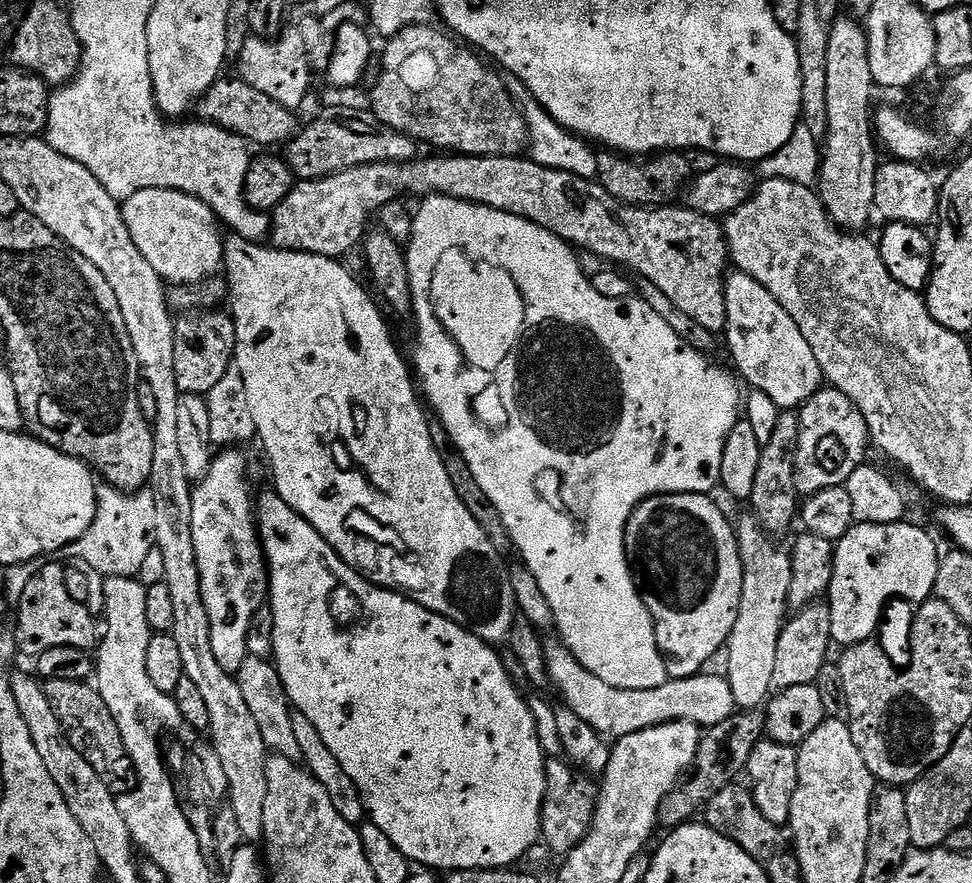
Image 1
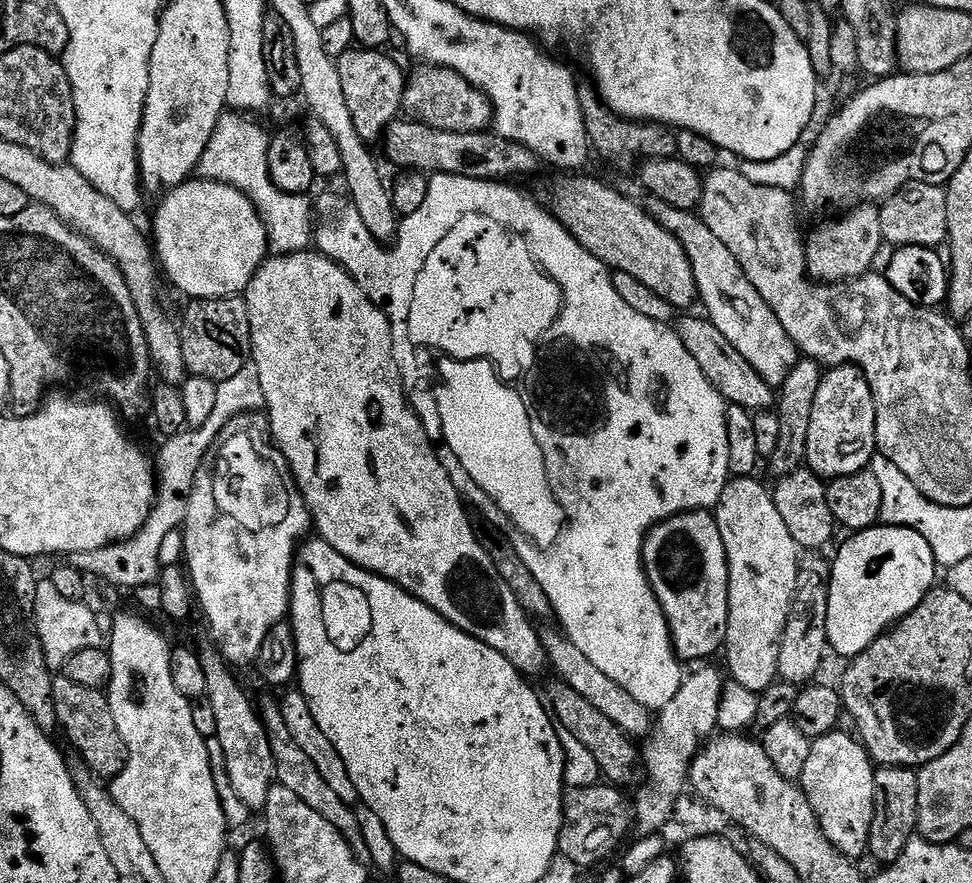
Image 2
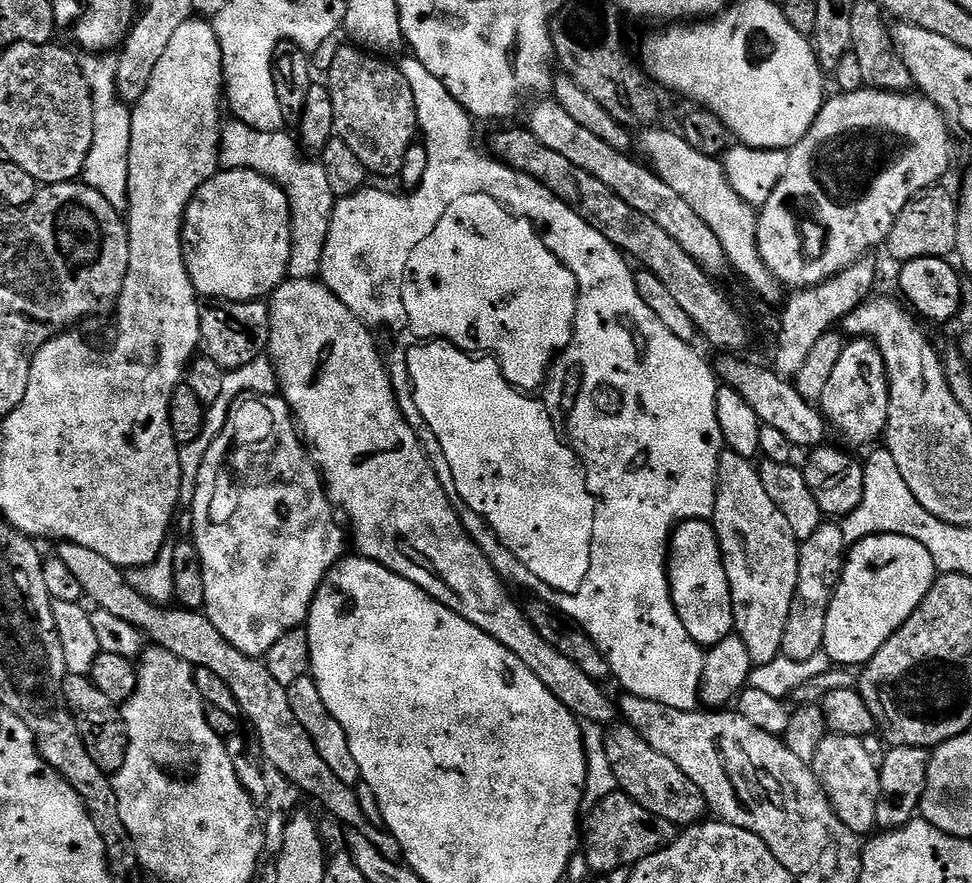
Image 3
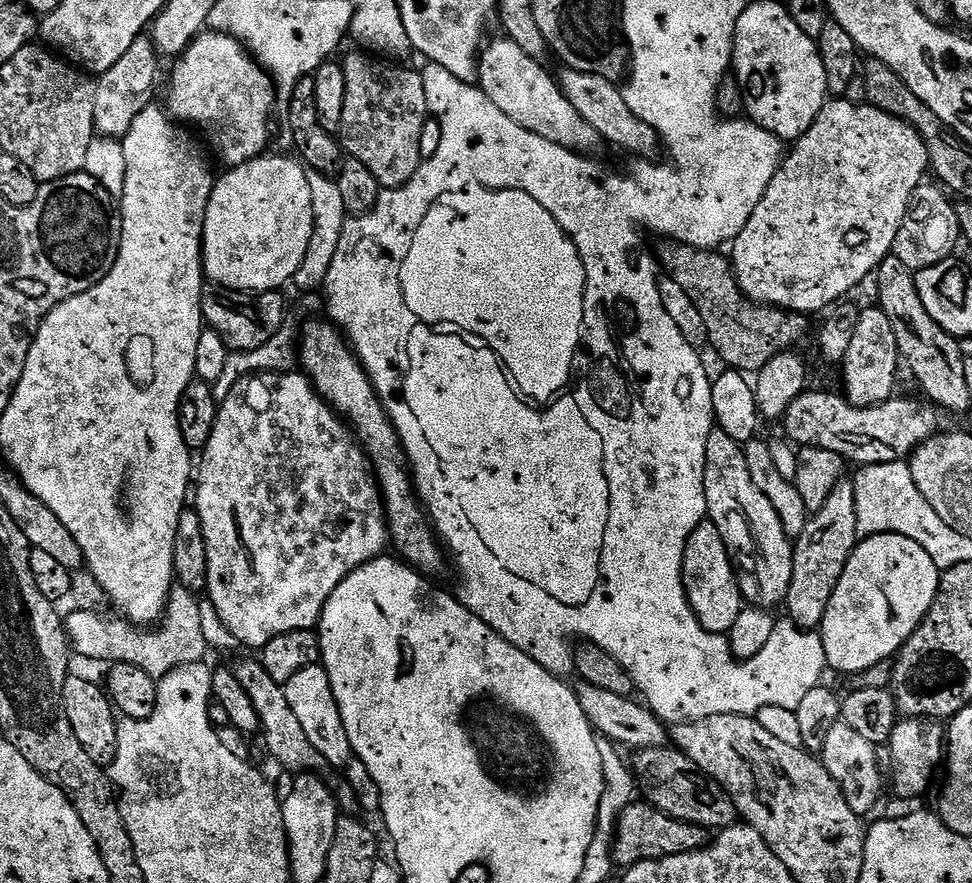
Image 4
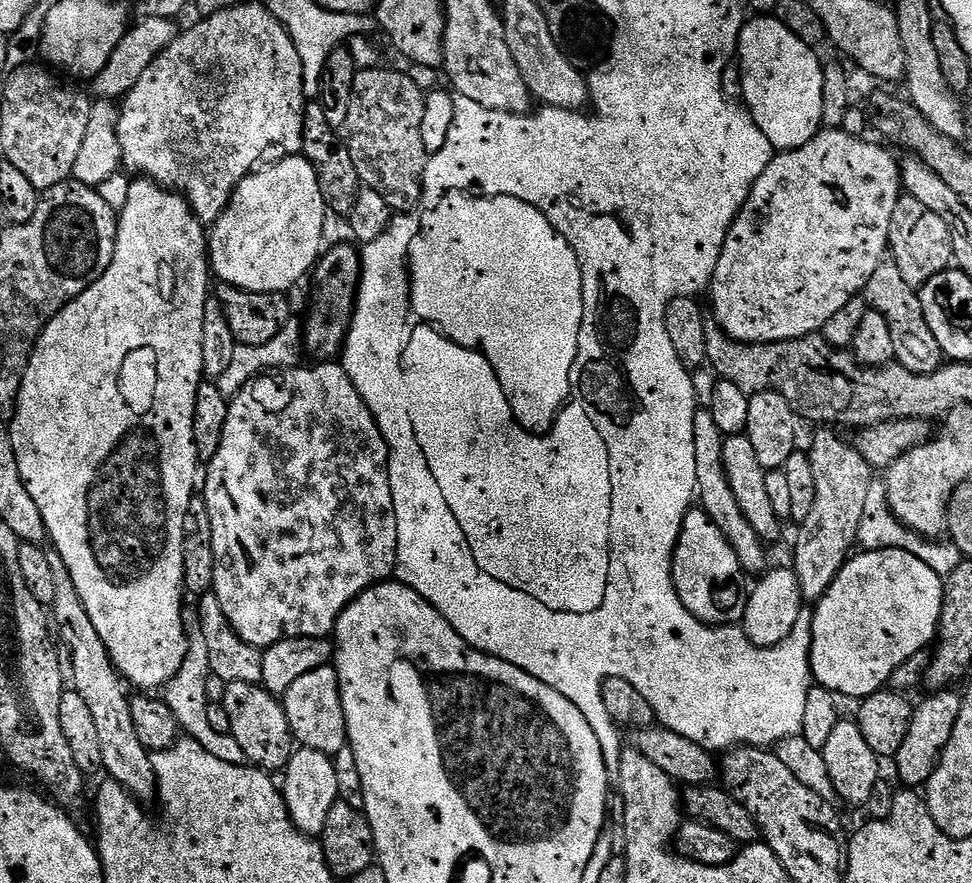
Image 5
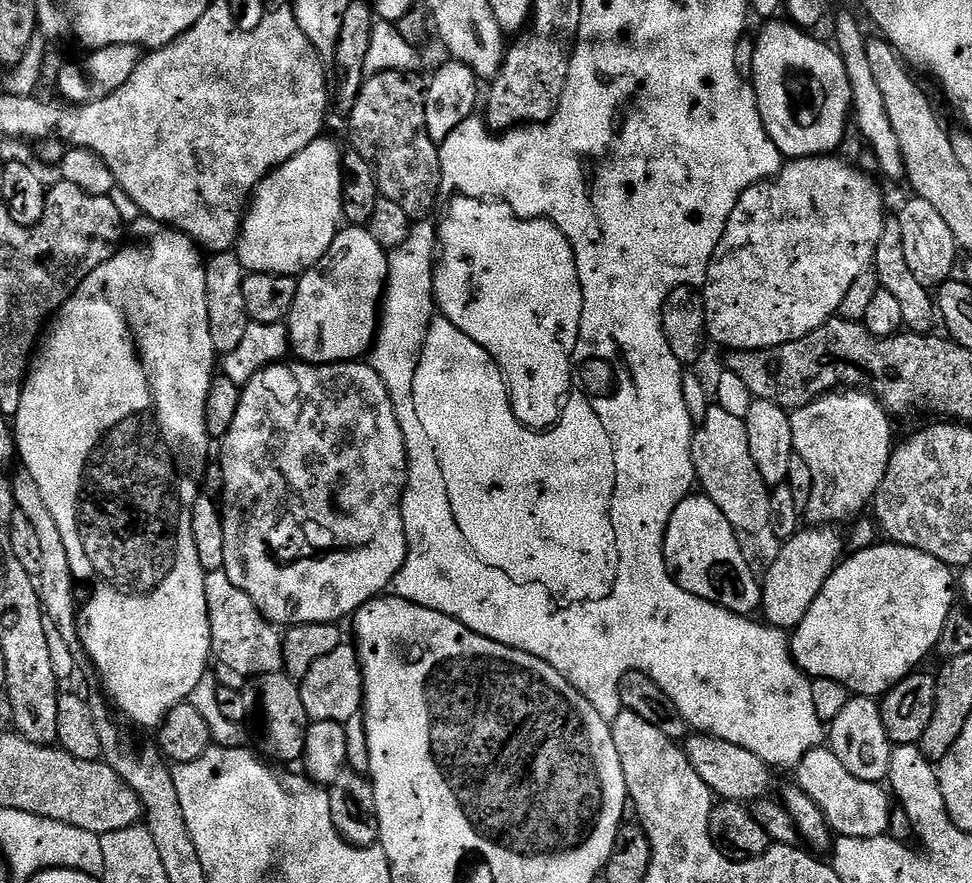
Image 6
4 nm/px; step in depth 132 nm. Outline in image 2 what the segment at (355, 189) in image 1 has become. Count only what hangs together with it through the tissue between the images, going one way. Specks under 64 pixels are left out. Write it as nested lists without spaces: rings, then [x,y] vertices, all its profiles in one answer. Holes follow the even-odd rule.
[[[560,174],[558,178],[548,188],[548,200],[546,207],[552,213],[553,218],[562,222],[566,230],[585,250],[594,258],[598,258],[609,269],[625,272],[633,278],[638,278],[638,282],[643,282],[645,286],[650,286],[658,298],[666,298],[670,302],[673,310],[688,310],[693,303],[698,300],[696,283],[694,282],[694,270],[690,266],[690,258],[670,230],[661,226],[654,217],[648,215],[643,207],[640,208],[632,200],[627,200],[620,192],[615,192],[608,184],[603,184],[600,180],[595,180],[592,176],[582,176],[584,174]]]

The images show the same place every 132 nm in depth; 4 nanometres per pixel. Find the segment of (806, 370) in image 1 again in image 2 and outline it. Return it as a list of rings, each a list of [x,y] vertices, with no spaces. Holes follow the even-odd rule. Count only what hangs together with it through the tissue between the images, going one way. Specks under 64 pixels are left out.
[[[649,199],[646,204],[648,215],[655,218],[658,223],[670,234],[682,242],[686,254],[690,258],[690,266],[694,270],[694,282],[698,293],[699,303],[704,303],[703,311],[706,319],[730,341],[730,346],[766,378],[766,382],[773,386],[780,386],[786,382],[788,372],[798,361],[798,353],[790,334],[782,330],[782,322],[774,318],[774,310],[766,306],[762,294],[754,290],[752,283],[746,278],[746,270],[730,254],[730,250],[706,226],[695,211],[678,210],[661,200]]]

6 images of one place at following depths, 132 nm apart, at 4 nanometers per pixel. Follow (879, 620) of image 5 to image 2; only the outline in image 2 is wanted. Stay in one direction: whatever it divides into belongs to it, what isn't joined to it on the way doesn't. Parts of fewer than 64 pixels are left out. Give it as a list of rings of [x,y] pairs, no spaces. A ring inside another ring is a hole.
[[[869,530],[859,533],[858,538],[848,538],[844,545],[836,552],[836,560],[831,561],[832,580],[828,583],[828,609],[826,610],[826,634],[828,635],[828,647],[833,653],[837,652],[840,656],[851,658],[860,656],[868,649],[870,645],[876,641],[879,636],[883,636],[889,631],[901,618],[908,616],[922,602],[922,598],[926,598],[926,594],[937,583],[936,572],[938,573],[938,565],[934,554],[930,550],[930,542],[922,538],[920,531],[909,532],[907,530],[884,530],[888,532],[880,532],[881,530]]]

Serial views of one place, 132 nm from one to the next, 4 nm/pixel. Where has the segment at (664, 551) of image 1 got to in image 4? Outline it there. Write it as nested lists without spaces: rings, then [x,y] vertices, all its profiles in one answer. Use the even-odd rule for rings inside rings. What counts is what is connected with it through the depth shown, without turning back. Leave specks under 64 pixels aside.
[[[710,522],[698,525],[686,542],[684,592],[688,595],[688,601],[700,625],[711,632],[731,632],[734,622],[738,622],[738,614],[746,607],[746,601],[740,595],[740,583],[736,580],[732,557],[726,550],[726,542],[722,542],[718,526]]]

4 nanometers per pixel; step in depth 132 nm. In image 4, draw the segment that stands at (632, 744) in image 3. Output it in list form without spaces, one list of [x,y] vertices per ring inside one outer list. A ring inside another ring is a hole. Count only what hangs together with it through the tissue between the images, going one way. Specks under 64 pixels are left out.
[[[670,746],[644,748],[633,756],[635,758],[631,759],[630,766],[637,787],[643,799],[659,812],[709,830],[723,830],[737,823],[739,812],[728,792],[696,769],[679,749]]]

